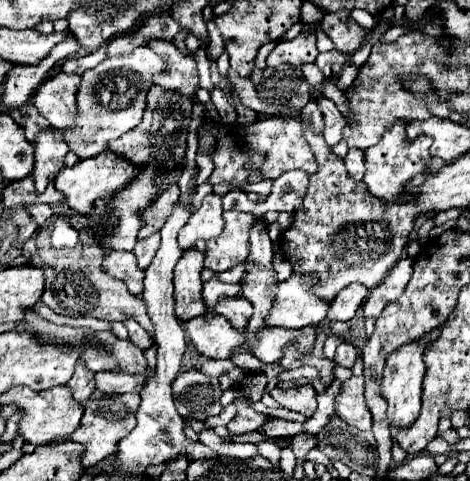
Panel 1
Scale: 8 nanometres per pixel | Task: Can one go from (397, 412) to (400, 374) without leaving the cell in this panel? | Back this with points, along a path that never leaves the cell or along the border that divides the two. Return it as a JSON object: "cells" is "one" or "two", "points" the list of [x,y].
{"cells":"one","points":[[397,393]]}

